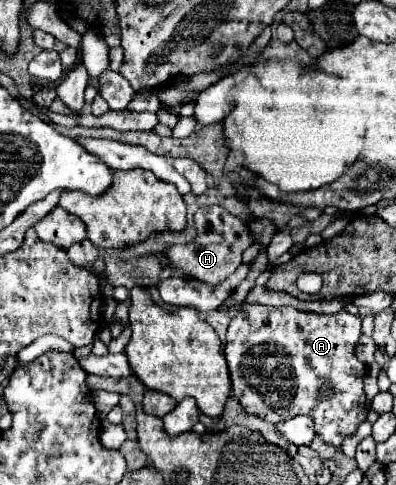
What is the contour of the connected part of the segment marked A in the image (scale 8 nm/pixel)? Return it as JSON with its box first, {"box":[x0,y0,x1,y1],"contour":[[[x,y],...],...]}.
{"box":[224,304,366,446],"contour":[[[244,304],[240,314],[234,316],[228,326],[224,346],[224,354],[230,366],[234,398],[238,398],[238,402],[248,414],[256,414],[270,424],[278,424],[300,414],[310,416],[316,422],[318,436],[332,446],[340,446],[342,440],[354,434],[358,424],[366,420],[366,366],[354,356],[354,346],[362,334],[360,326],[360,316],[352,316],[346,310],[326,316],[298,312],[290,306],[274,308],[262,304]]]}

